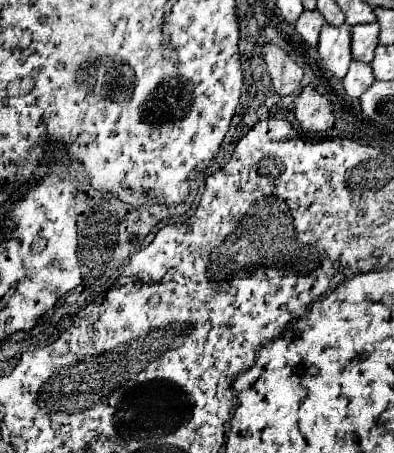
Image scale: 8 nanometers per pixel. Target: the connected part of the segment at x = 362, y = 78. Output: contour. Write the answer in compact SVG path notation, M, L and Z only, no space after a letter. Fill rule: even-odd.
M356 60L350 64L348 74L342 80L344 90L350 98L360 98L362 92L366 92L374 84L372 68L368 64L356 64Z

